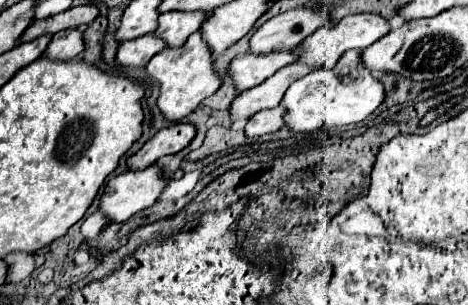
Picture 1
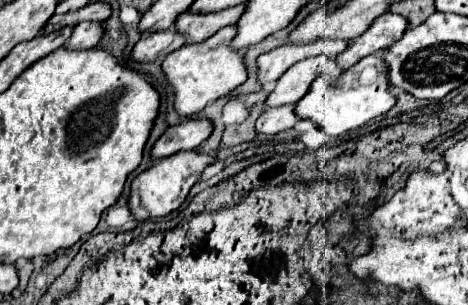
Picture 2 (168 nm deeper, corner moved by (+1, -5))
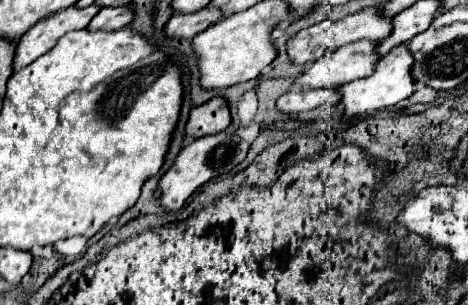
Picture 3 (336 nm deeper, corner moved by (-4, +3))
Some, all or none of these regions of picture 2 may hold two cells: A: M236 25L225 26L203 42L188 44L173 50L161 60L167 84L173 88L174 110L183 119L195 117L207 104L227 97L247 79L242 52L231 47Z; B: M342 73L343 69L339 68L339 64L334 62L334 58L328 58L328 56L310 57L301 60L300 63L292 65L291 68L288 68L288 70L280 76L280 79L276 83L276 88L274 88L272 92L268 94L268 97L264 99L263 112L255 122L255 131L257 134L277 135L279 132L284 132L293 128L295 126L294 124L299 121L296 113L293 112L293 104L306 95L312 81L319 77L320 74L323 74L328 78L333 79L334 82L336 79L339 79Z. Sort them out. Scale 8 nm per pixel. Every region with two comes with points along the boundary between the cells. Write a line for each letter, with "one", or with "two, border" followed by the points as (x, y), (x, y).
A: one
B: two, border (292, 105), (290, 103), (264, 108)

